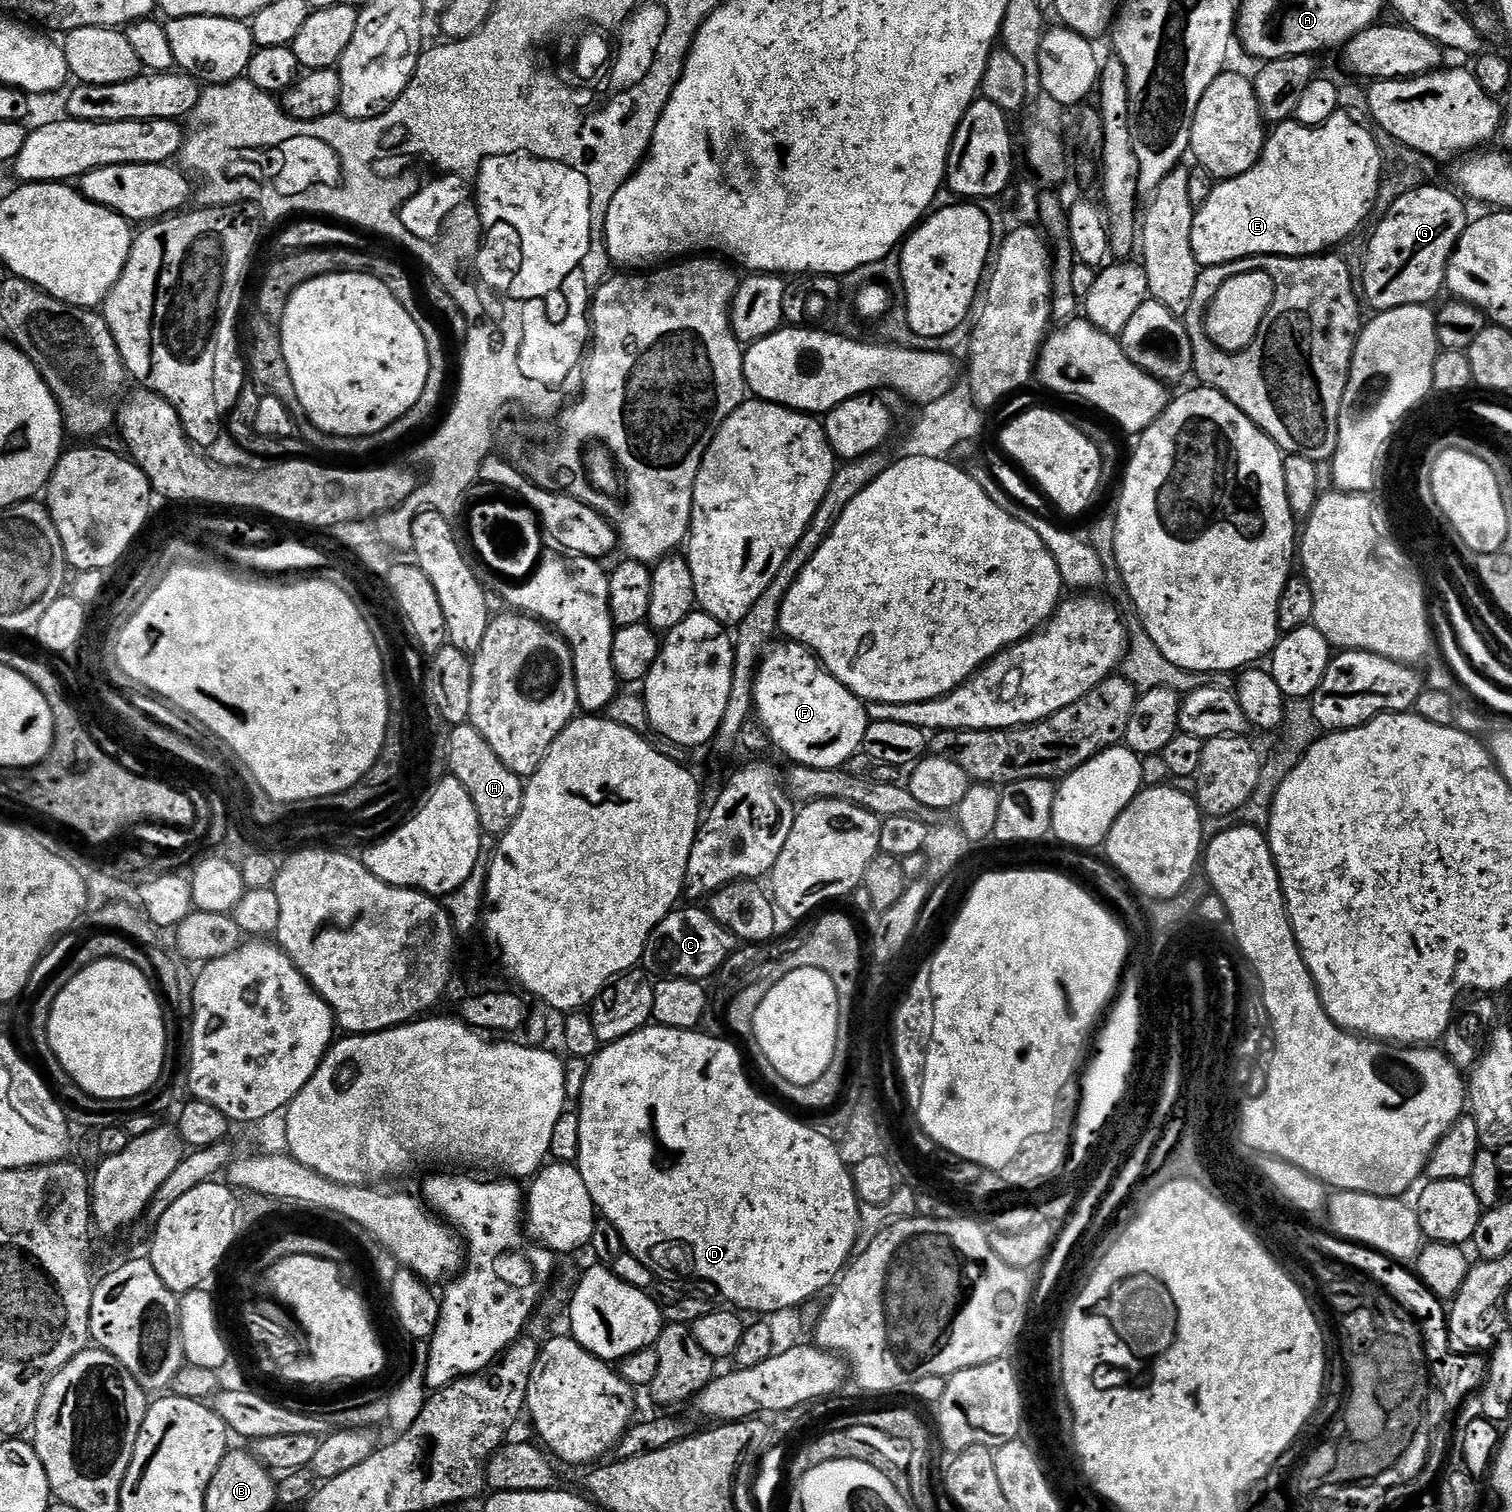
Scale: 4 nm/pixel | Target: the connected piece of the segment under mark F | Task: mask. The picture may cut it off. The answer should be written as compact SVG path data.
M791 642L783 643L769 647L756 669L752 696L755 719L764 727L769 741L775 747L777 744L792 759L793 765L843 769L848 759L861 751L864 743L870 723L865 701L852 693L845 684L838 682L838 678L831 676L809 648Z

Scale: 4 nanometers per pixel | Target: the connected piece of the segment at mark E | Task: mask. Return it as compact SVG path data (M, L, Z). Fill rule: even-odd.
M1338 111L1322 126L1311 128L1302 126L1295 122L1277 124L1271 129L1270 135L1264 141L1264 149L1258 158L1258 162L1246 174L1238 174L1229 180L1221 180L1215 185L1206 198L1204 204L1196 208L1196 217L1192 227L1192 249L1194 258L1199 262L1201 268L1229 264L1235 260L1245 260L1251 256L1319 256L1327 253L1335 244L1340 244L1351 232L1360 228L1360 223L1371 214L1372 208L1377 207L1376 196L1380 193L1380 181L1384 174L1385 157L1380 151L1380 140L1372 137L1371 127L1363 128L1365 125L1356 121L1347 112Z

